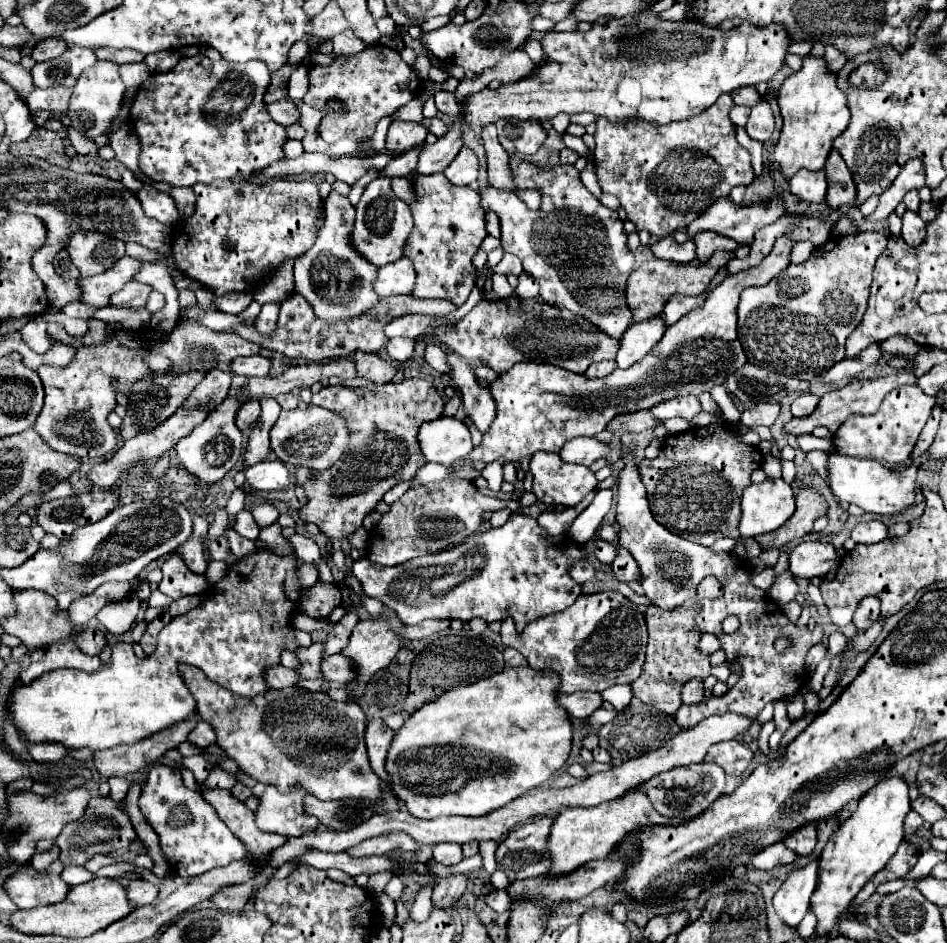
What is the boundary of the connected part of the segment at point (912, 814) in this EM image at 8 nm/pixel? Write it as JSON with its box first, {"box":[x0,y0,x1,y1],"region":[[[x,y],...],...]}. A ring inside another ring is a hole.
{"box":[904,809,923,835],"region":[[[911,809],[904,820],[905,835],[915,835],[916,831],[921,828],[922,825],[923,819],[917,812]]]}

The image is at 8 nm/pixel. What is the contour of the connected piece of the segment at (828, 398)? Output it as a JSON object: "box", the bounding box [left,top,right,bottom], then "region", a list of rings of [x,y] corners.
{"box":[784,370,918,434],"region":[[[900,370],[900,372],[894,372],[894,374],[888,374],[888,376],[882,376],[882,378],[872,378],[872,380],[852,380],[848,382],[844,388],[840,390],[834,390],[834,392],[828,392],[820,398],[820,404],[818,408],[806,416],[806,418],[792,418],[784,428],[788,434],[812,434],[812,430],[816,426],[828,426],[830,432],[836,432],[838,426],[850,416],[850,414],[874,414],[876,408],[880,408],[884,396],[888,392],[892,392],[894,388],[900,388],[900,386],[906,386],[906,384],[918,384],[918,378],[912,374],[912,372],[906,372],[906,370]]]}

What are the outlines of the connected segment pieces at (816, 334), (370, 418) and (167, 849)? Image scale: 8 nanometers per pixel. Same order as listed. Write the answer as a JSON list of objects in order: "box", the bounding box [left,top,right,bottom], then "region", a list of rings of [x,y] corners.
[{"box":[738,232,886,380],"region":[[[886,232],[834,238],[814,248],[804,264],[790,264],[772,282],[746,288],[738,304],[738,338],[748,362],[800,380],[822,376],[840,362],[846,338],[866,312],[872,270],[886,240]]]},{"box":[296,378,444,538],"region":[[[410,378],[402,384],[384,386],[324,386],[312,396],[312,406],[322,406],[344,416],[350,428],[350,442],[344,460],[338,460],[328,472],[320,472],[316,480],[296,468],[296,482],[304,488],[308,504],[300,508],[302,522],[314,522],[324,536],[346,538],[362,526],[364,516],[384,498],[384,494],[400,482],[408,482],[426,466],[424,454],[416,440],[420,424],[436,420],[444,412],[444,400],[436,386],[424,378]]]},{"box":[140,764,246,878],"region":[[[156,764],[142,788],[140,810],[148,824],[160,838],[162,852],[166,854],[174,874],[182,878],[200,876],[212,868],[232,864],[232,860],[242,860],[246,854],[244,844],[228,832],[226,824],[220,822],[216,810],[202,798],[200,792],[192,792],[182,784],[182,774],[178,768]]]}]

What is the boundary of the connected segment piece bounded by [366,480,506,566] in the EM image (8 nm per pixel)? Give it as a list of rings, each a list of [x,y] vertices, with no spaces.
[[[444,480],[410,488],[390,506],[386,514],[382,514],[382,520],[372,532],[382,536],[376,536],[368,544],[366,558],[380,566],[398,566],[430,552],[442,552],[460,546],[468,536],[480,530],[480,526],[486,522],[486,512],[496,512],[502,508],[506,508],[506,500],[484,496],[468,480]]]

